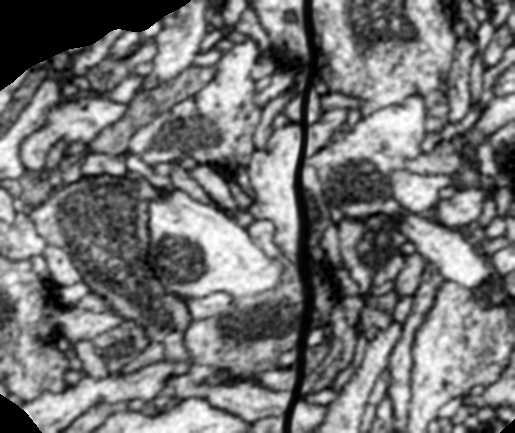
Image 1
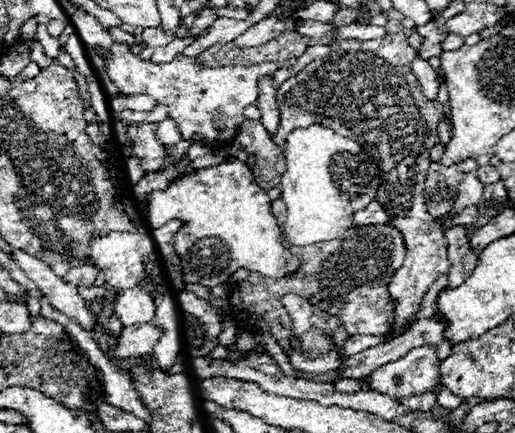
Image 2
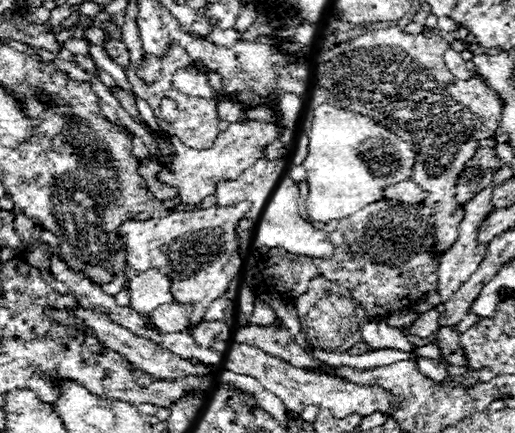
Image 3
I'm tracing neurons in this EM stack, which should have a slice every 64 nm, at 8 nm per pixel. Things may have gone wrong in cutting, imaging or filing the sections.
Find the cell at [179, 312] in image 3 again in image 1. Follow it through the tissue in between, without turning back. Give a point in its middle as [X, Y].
[466, 209]

